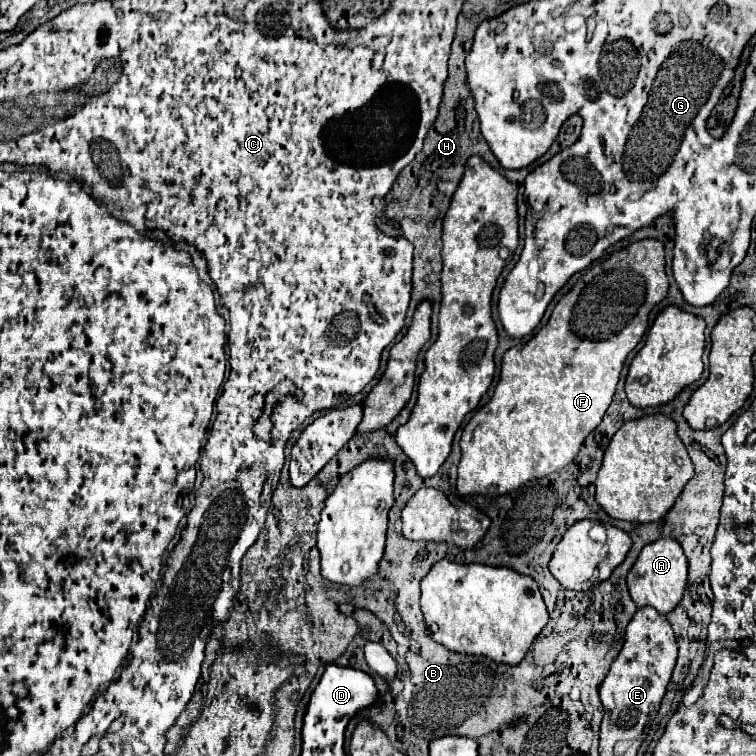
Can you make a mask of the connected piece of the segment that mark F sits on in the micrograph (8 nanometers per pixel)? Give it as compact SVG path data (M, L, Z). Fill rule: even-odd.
M644 239L612 253L584 271L576 285L556 303L548 323L528 343L504 353L500 381L490 401L472 415L462 431L458 495L504 495L530 479L546 477L572 463L586 435L600 425L612 403L624 359L640 343L652 307L668 293L664 263L664 247L656 239Z

